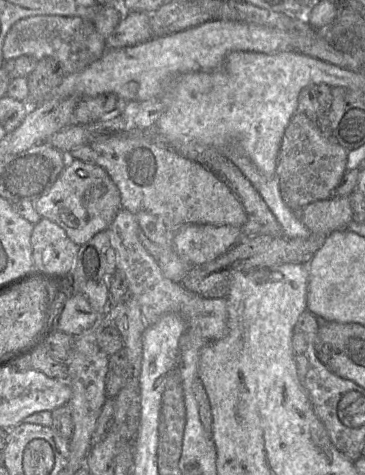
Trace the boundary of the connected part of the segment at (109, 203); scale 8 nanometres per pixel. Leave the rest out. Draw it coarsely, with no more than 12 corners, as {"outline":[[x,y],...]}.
{"outline":[[70,159],[34,203],[80,246],[110,227],[119,189]]}

